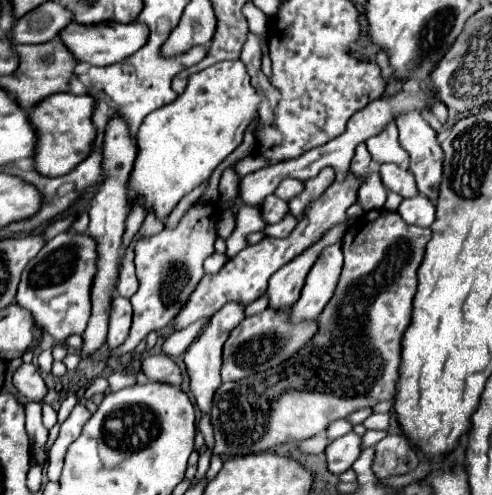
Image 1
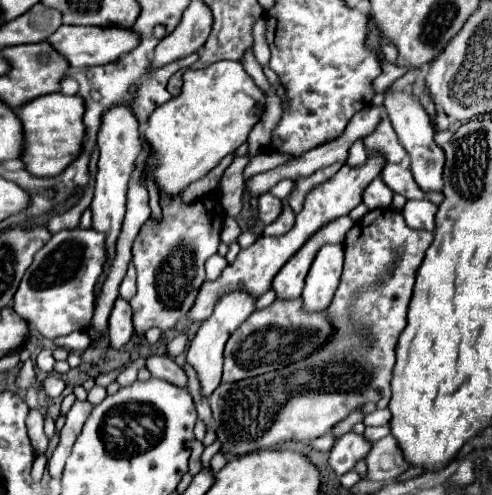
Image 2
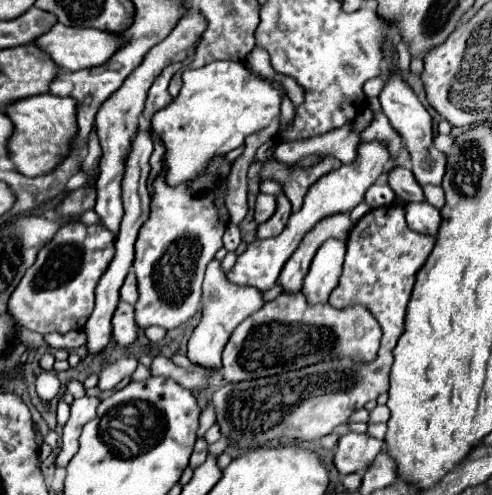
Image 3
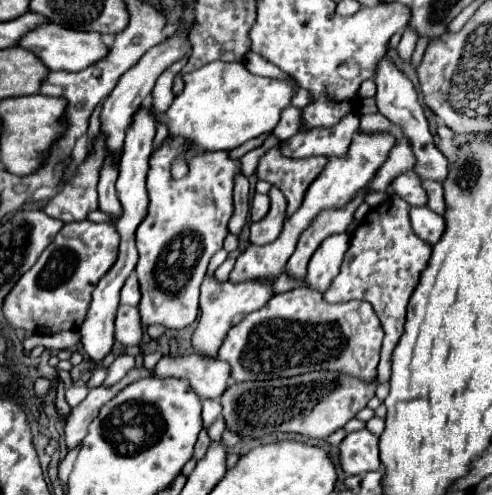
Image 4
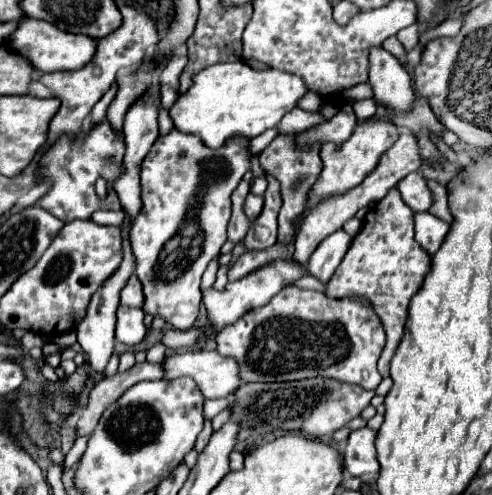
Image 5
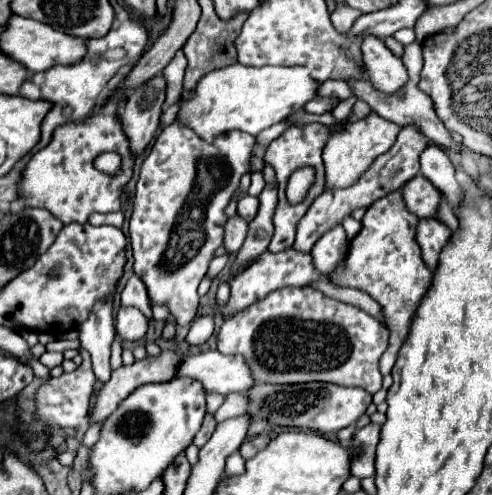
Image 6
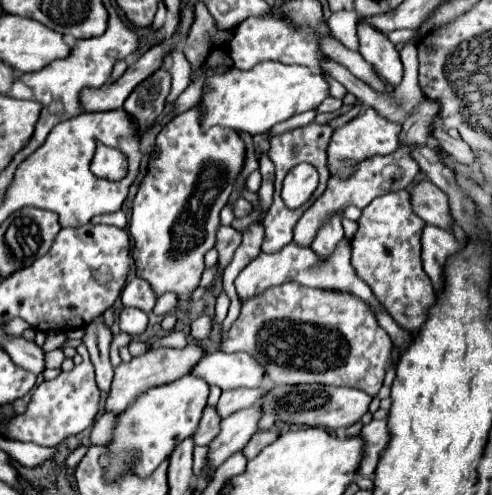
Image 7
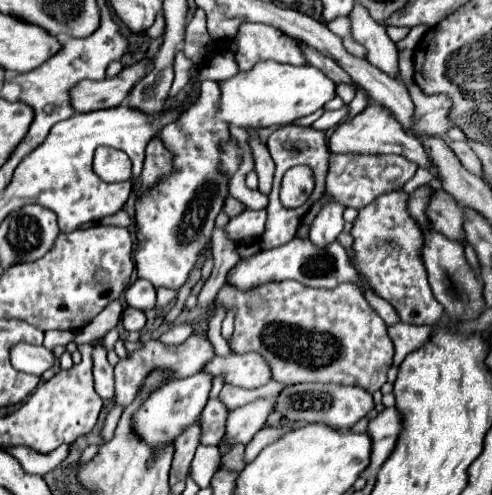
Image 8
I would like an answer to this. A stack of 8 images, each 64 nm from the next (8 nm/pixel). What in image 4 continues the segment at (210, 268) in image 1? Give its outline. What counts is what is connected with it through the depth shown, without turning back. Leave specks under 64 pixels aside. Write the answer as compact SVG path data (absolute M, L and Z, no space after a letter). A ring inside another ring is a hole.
M206 275L200 287L200 324L192 336L194 350L204 356L216 356L218 348L226 336L226 332L238 324L246 314L262 308L274 296L274 284L264 284L264 280L248 280L248 282L219 283L215 276Z

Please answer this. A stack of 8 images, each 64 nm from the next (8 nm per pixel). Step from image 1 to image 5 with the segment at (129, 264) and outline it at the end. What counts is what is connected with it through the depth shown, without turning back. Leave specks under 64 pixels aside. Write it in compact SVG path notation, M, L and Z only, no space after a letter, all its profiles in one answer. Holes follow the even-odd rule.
M134 274L128 278L126 286L120 292L120 304L122 306L134 306L134 308L142 308L142 304L144 304L142 284L140 284L140 280Z

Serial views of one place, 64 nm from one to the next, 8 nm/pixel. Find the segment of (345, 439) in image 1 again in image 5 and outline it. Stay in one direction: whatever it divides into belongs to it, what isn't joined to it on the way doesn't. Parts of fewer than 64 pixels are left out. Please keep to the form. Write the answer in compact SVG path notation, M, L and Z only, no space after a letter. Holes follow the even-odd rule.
M368 426L354 430L350 434L348 446L344 450L344 468L350 476L374 478L374 474L378 474L374 440L376 440L376 432ZM364 474L372 474L372 476L364 476Z

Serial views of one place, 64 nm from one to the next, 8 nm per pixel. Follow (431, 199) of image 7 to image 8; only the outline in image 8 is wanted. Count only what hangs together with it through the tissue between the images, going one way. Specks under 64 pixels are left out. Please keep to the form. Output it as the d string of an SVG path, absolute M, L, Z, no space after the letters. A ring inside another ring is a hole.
M438 190L436 196L432 196L426 214L432 222L432 228L436 228L436 232L444 234L446 238L462 246L466 244L466 232L464 232L466 212L456 200L452 200L452 196L448 196L448 192Z

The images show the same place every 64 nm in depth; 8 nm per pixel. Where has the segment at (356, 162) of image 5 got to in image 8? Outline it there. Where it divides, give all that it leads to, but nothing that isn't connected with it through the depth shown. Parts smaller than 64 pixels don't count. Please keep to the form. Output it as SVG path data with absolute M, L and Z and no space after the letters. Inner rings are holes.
M368 104L358 116L340 122L334 134L330 136L330 152L370 152L370 154L402 154L408 160L416 162L418 166L428 168L428 158L422 148L422 144L408 136L402 128L402 124L380 104Z

